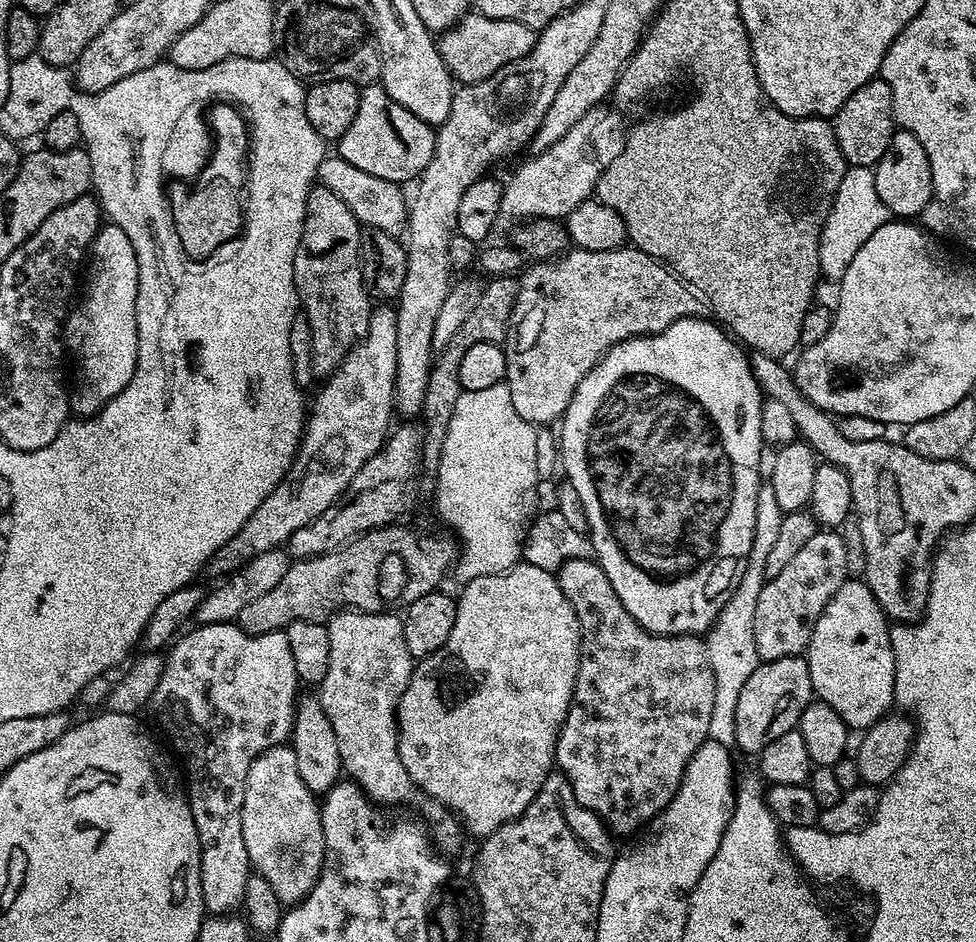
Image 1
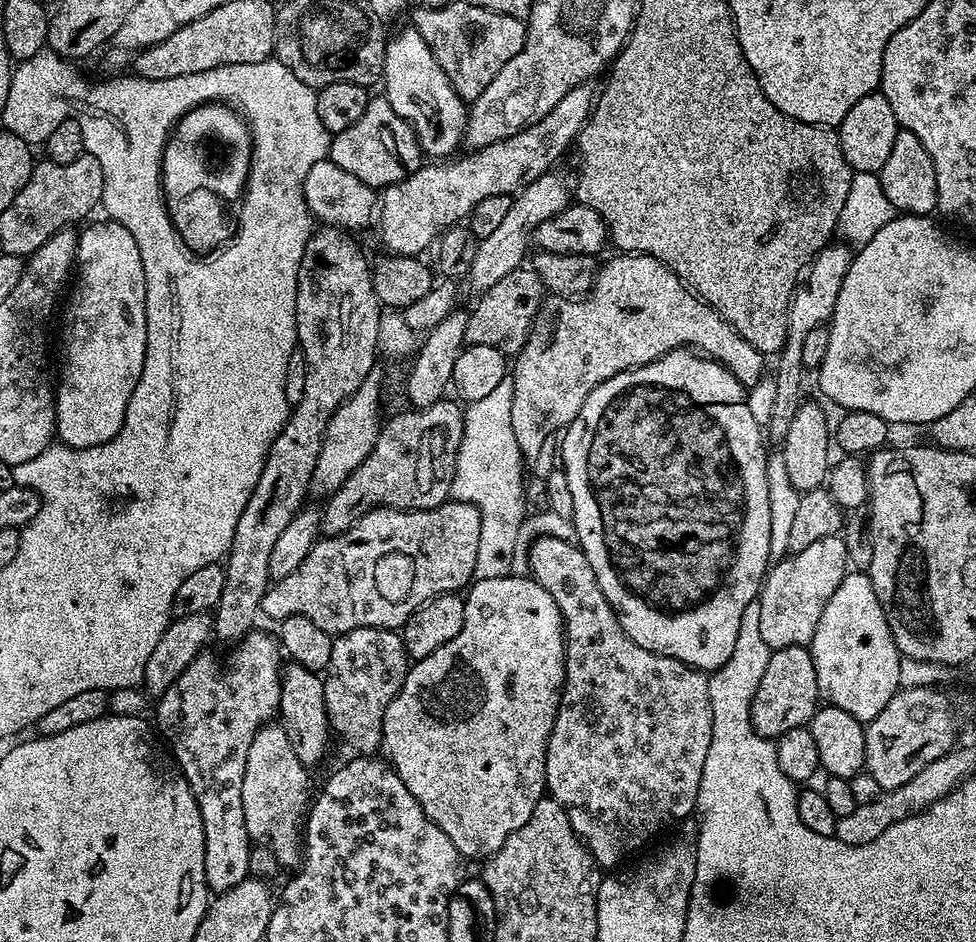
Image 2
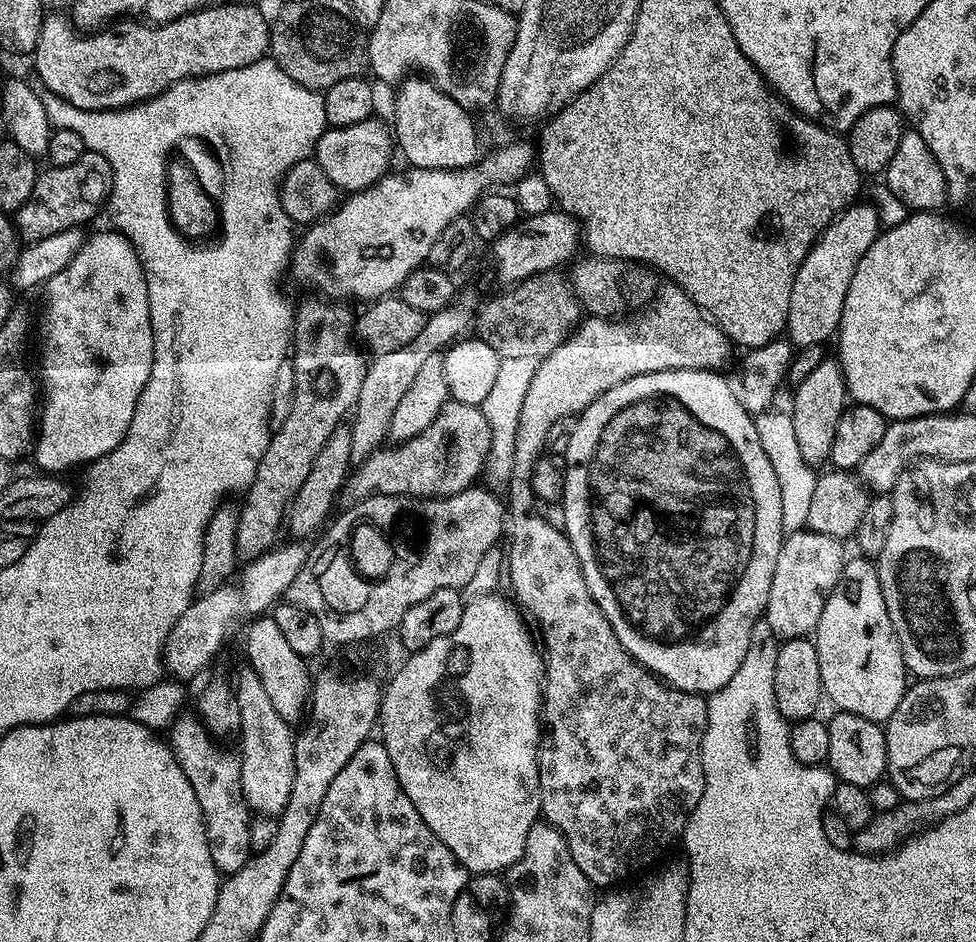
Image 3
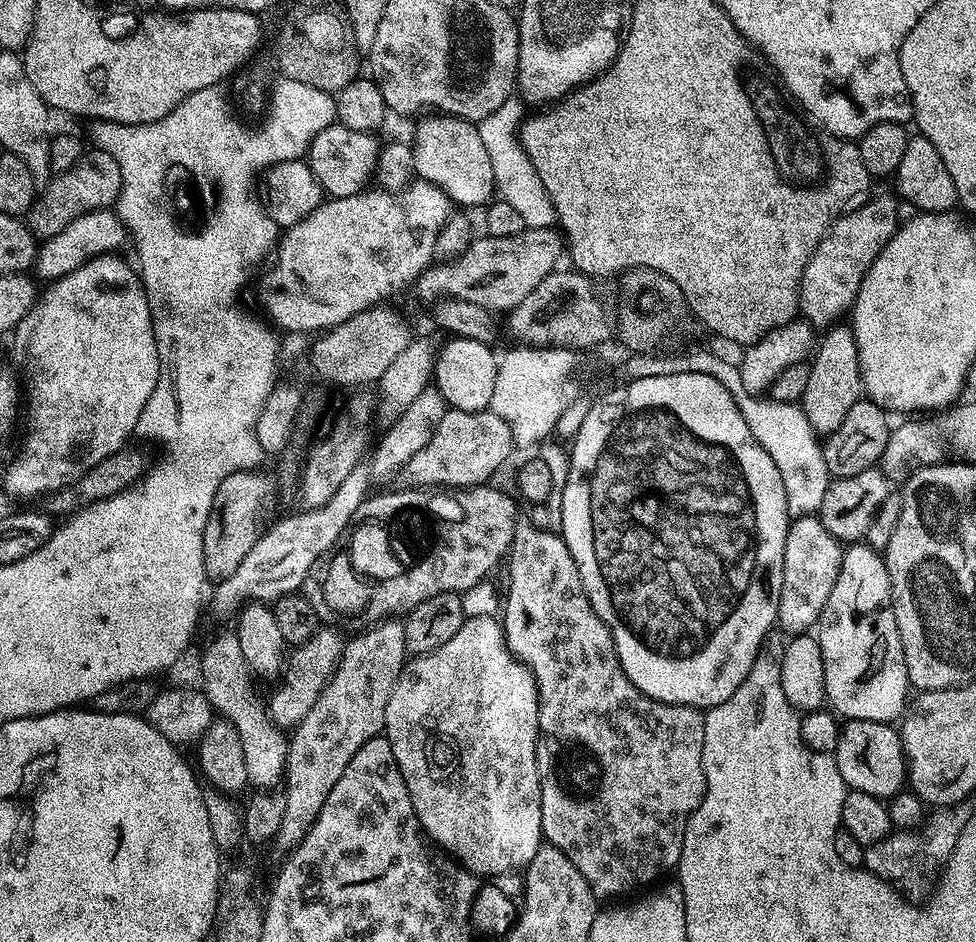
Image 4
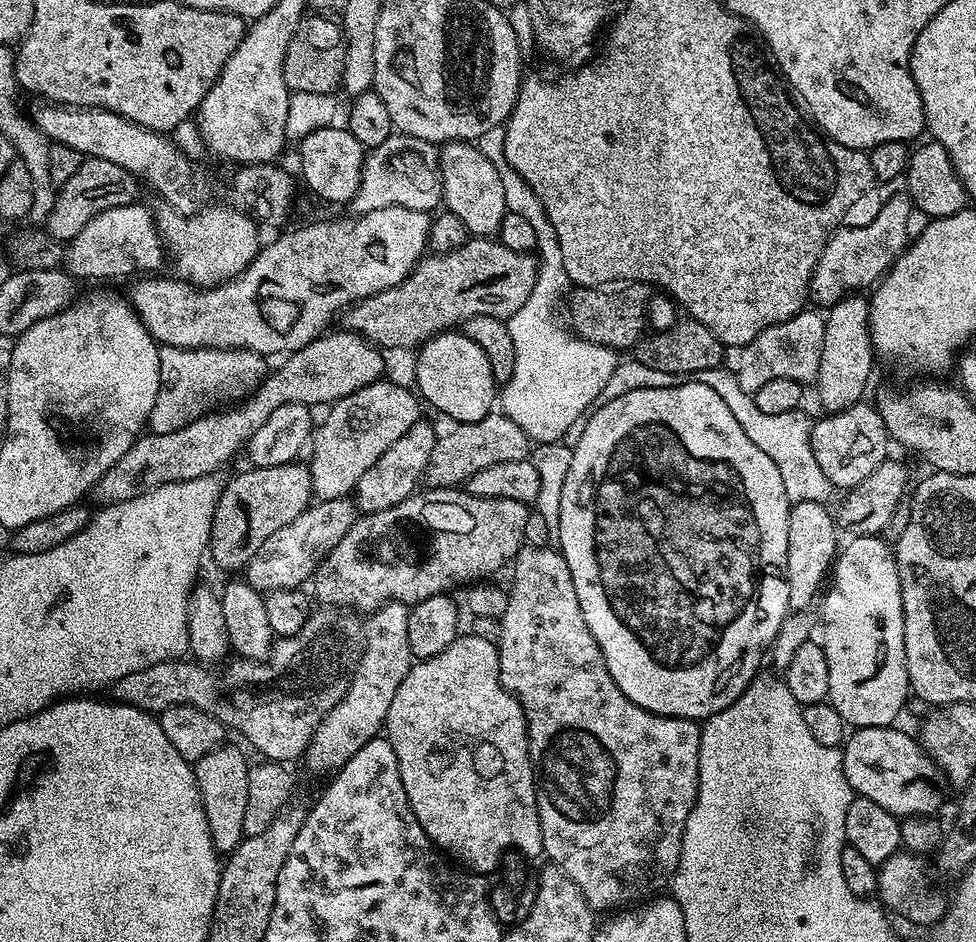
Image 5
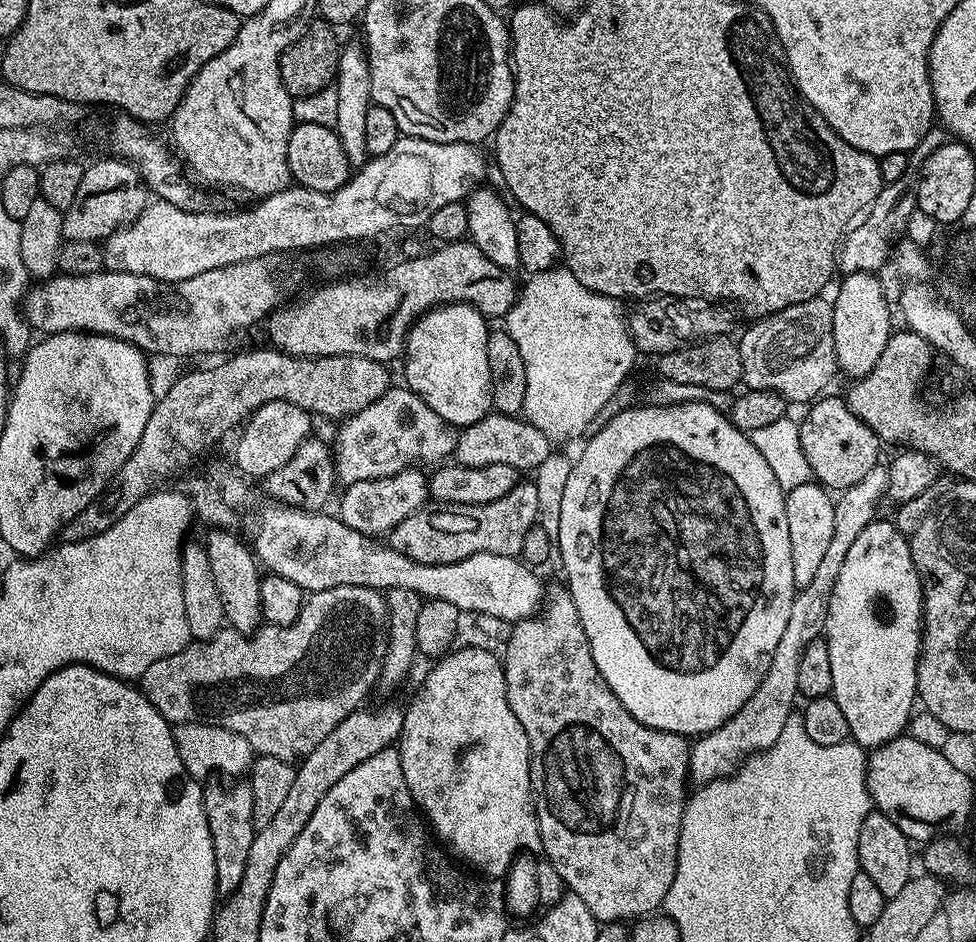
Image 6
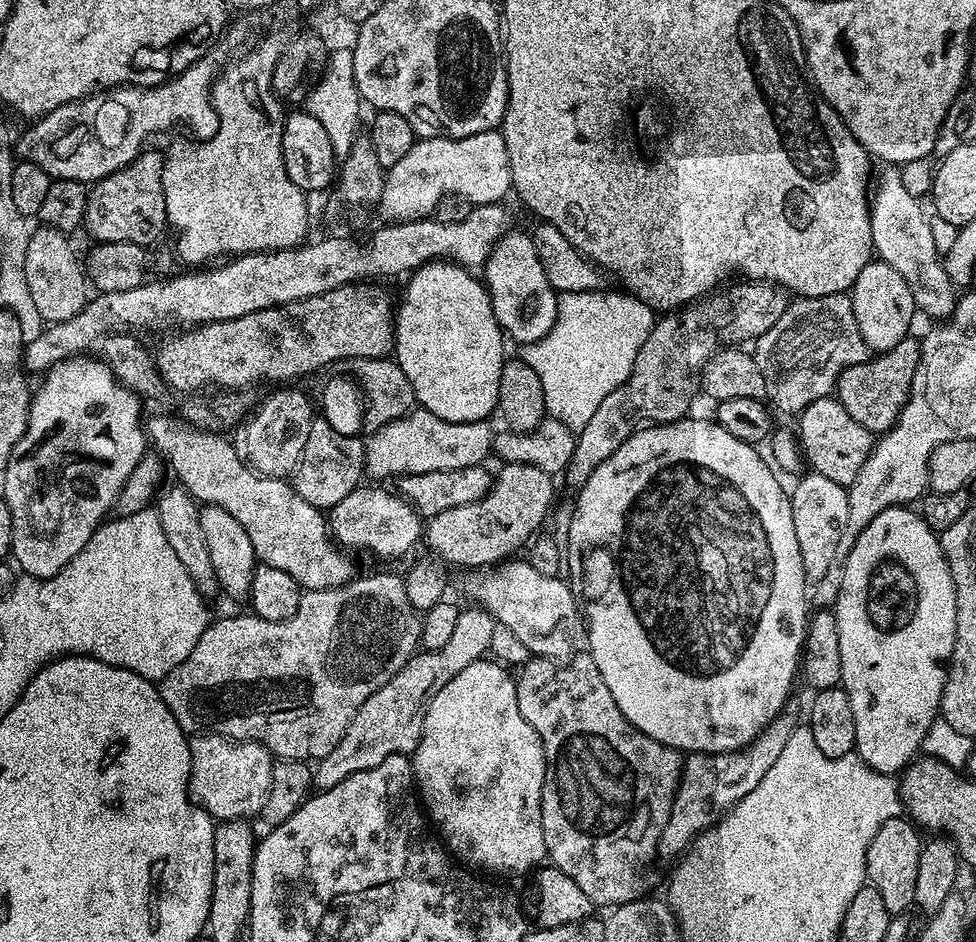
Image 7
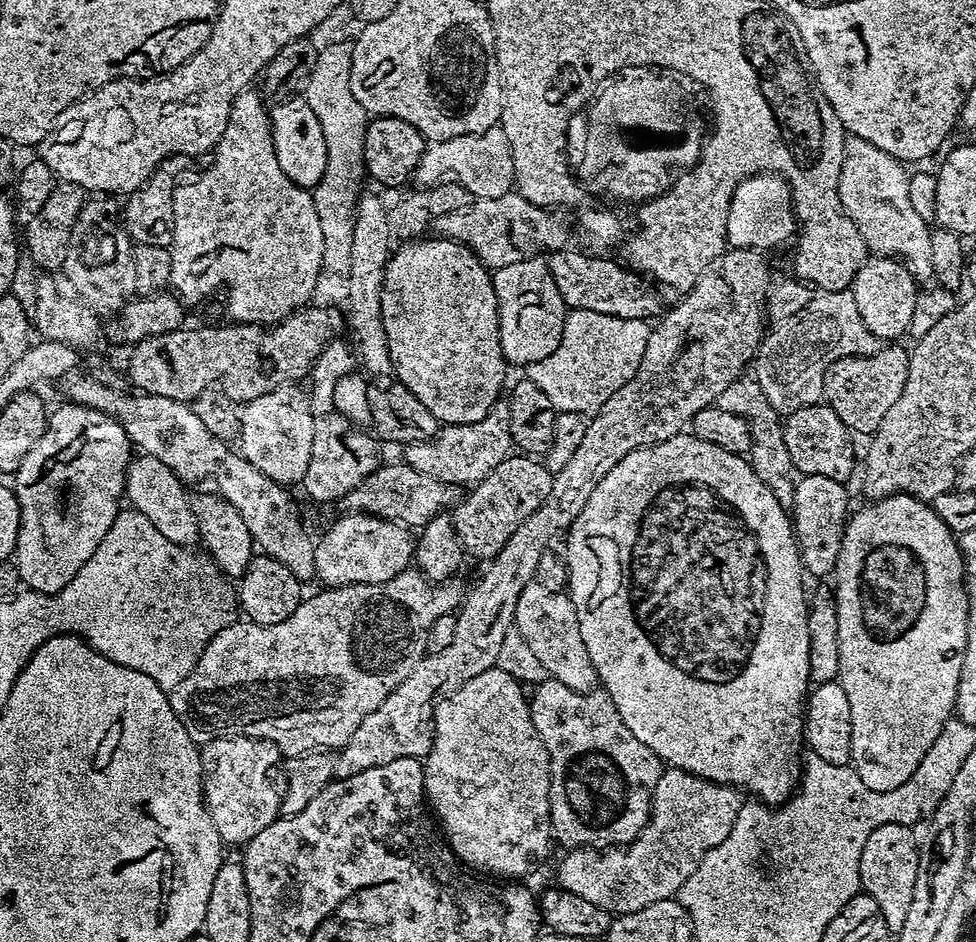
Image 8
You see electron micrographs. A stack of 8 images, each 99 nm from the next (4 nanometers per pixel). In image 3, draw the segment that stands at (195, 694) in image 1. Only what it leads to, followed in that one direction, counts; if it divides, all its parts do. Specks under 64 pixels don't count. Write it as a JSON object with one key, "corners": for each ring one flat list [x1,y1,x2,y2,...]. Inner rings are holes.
{"corners":[[180,714,170,729,170,747,178,766,182,766,182,774,190,778,190,786,194,786,194,795,198,798,198,806,202,806,206,838,210,846,210,858,214,862,217,873,231,874,242,870,248,864,248,857,253,855,250,846,250,809,244,800,244,791,240,781,240,758,235,751,227,752,219,748,210,735,208,728,199,715,186,716]]}

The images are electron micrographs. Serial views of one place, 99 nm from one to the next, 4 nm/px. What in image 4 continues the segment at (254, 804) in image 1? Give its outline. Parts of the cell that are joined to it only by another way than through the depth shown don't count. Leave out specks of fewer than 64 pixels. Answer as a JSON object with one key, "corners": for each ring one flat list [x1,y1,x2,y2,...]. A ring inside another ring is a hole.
{"corners":[[235,634,218,636,205,648,200,656,200,672,204,675,204,695,217,713,235,724,242,738,242,754,246,754,249,785,256,790,275,789,284,778,289,737,283,736,279,726,268,717,268,708,263,698,256,693,257,681,248,668]]}

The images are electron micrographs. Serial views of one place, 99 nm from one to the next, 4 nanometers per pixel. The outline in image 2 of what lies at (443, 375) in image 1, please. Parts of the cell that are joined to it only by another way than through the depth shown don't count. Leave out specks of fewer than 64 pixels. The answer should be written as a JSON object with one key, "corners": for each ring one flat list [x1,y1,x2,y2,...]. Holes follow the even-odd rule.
{"corners":[[531,266,510,270,510,274,494,282,490,290,479,293,477,300,480,301,468,312,465,345,494,346,508,354,522,351,545,299,546,289,542,278]]}

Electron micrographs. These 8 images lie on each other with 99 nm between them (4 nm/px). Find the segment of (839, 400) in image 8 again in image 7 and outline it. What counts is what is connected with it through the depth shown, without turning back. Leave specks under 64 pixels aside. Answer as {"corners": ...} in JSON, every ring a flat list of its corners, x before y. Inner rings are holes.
{"corners":[[893,350,890,352,882,352,873,355,873,360,864,360,853,362,844,369,834,380,834,396,840,401,841,406,844,407,846,414,858,422,866,429,869,434,883,434,891,427,893,420,896,419,898,411,898,396,896,400,896,391,901,391,902,380,900,384,900,356,899,351]]}

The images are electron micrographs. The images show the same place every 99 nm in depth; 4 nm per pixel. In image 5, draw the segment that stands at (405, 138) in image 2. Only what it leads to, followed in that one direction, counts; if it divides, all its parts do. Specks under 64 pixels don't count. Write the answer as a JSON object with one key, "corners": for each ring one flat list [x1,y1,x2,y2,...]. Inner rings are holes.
{"corners":[[329,126,319,128,306,134,299,141,300,172,304,175,304,184,320,200,328,204,347,205,354,198,362,182,362,170,366,149,360,145,358,138,350,134,347,127]]}

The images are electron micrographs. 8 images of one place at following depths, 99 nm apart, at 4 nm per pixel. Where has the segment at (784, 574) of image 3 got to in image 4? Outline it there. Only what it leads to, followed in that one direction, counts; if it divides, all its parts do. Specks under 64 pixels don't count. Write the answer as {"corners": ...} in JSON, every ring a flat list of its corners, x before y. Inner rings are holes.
{"corners":[[798,516,789,523,782,558,782,590,776,611,779,627,785,633,804,634,819,625,843,557,841,541,832,537,816,516]]}

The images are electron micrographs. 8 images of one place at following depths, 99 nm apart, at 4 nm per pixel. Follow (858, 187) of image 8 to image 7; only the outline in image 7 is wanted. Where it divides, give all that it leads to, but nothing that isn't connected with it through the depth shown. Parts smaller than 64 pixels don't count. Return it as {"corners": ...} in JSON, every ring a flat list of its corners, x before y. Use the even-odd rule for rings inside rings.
{"corners":[[899,179,888,180,876,192,876,197,871,197,870,211,867,213,868,235,870,248,878,255,879,263,890,266,898,272,915,289,914,296,917,301,924,300,928,296,929,289,925,287,920,268,928,268,928,263,934,260,934,243,929,233,929,225,920,217,916,209,917,201,901,186]]}

